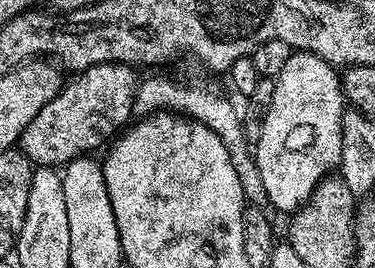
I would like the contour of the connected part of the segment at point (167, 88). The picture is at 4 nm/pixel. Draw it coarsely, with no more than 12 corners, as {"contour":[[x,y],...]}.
{"contour":[[144,79],[136,113],[180,112],[216,132],[235,164],[246,199],[268,207],[242,115],[225,98]]}

